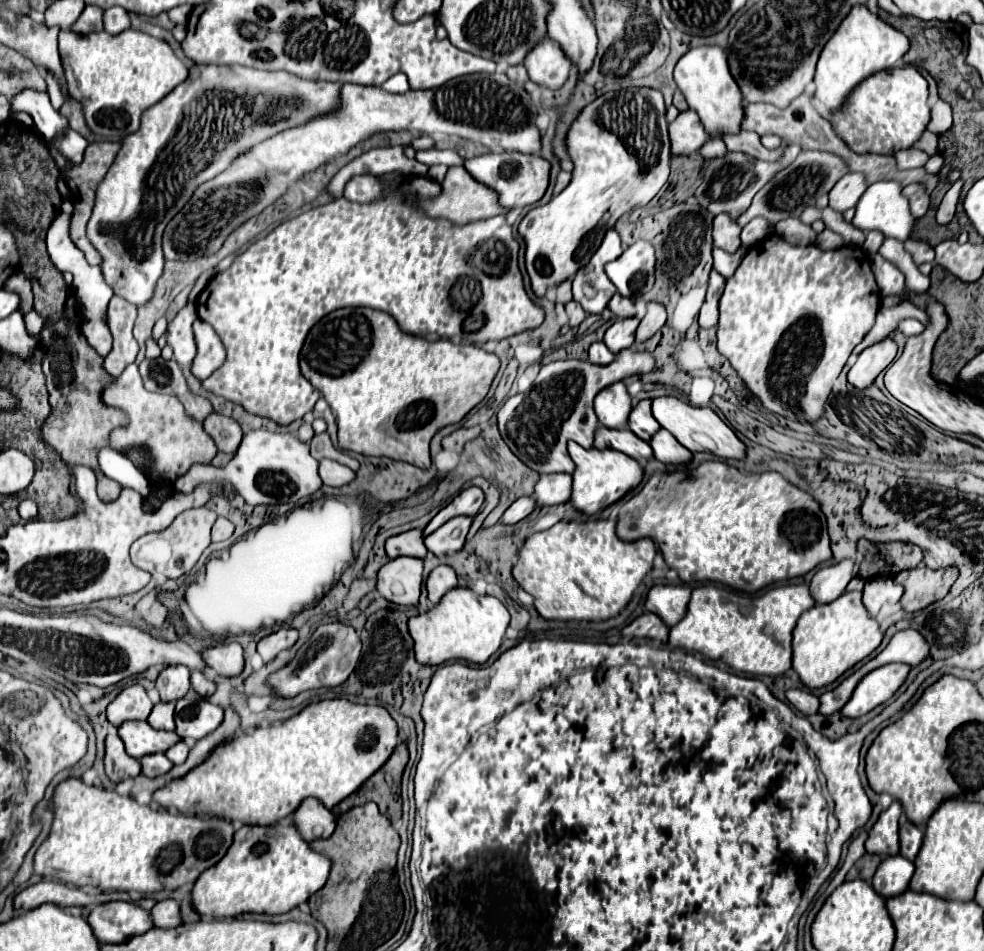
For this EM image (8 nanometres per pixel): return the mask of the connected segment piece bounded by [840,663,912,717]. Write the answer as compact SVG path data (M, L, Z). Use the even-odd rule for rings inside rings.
M890 663L874 669L858 683L858 687L854 689L854 695L842 707L840 713L846 717L862 717L870 713L874 707L888 701L900 689L910 669L912 667L904 663Z

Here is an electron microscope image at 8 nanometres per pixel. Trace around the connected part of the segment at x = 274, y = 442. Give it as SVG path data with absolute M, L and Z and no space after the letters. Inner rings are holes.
M264 429L246 433L230 463L222 469L214 469L210 481L230 481L250 505L298 503L322 487L318 461L310 455L308 443L302 443L290 433L272 433Z

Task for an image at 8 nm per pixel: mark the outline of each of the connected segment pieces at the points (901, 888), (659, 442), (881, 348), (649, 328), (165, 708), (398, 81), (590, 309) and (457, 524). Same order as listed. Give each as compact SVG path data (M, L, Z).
M902 855L886 857L874 873L872 887L878 895L882 895L886 899L896 897L898 893L904 893L908 889L912 873L914 873L912 861L904 859Z
M660 429L650 439L650 447L654 449L654 457L666 465L688 465L692 459L692 453L682 447L666 429Z
M888 337L858 355L858 361L848 371L848 383L856 389L866 389L874 383L874 379L894 361L896 343Z
M648 303L646 305L646 315L640 321L638 329L636 329L636 343L642 343L646 339L650 339L656 331L662 329L662 325L666 323L666 309L660 303Z
M156 703L148 723L154 729L164 729L164 731L174 731L174 703Z
M390 77L388 81L382 83L382 89L388 93L406 93L410 87L408 87L406 77Z
M608 229L604 241L600 243L600 249L592 255L588 265L576 271L572 279L572 295L586 313L596 313L596 315L602 313L610 297L616 293L616 287L604 273L604 265L608 261L618 259L620 255L622 255L620 235L616 233L616 229Z
M464 515L446 521L440 529L436 529L428 537L424 537L426 549L432 551L436 557L460 551L464 545L466 533L470 529L470 523L472 523L472 517L464 517Z

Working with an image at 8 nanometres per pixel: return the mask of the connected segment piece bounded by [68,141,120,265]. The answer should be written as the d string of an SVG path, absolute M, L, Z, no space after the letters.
M90 143L86 147L86 153L84 153L84 161L82 165L78 167L72 167L70 173L68 173L68 187L70 187L70 201L74 205L74 213L70 217L70 237L74 241L74 245L80 247L80 251L86 255L86 261L90 265L100 265L100 253L90 245L90 241L86 239L86 223L90 219L90 213L92 213L92 207L94 207L94 193L96 193L96 187L98 183L104 179L104 175L108 173L108 167L112 165L116 153L120 149L120 143Z

